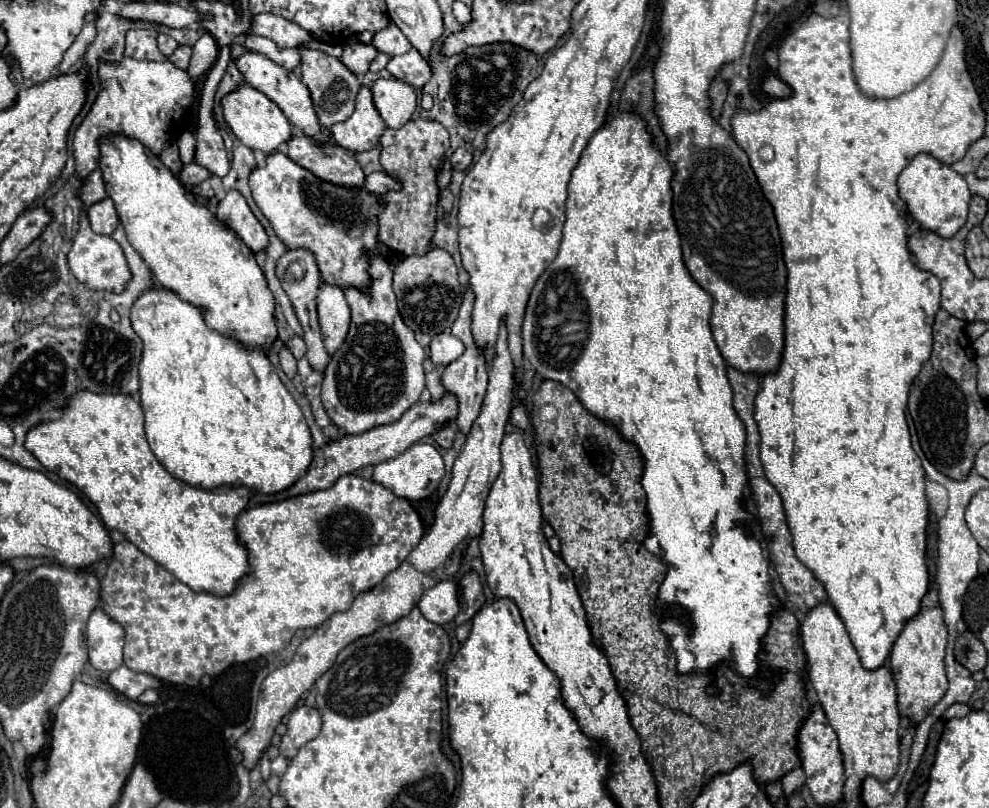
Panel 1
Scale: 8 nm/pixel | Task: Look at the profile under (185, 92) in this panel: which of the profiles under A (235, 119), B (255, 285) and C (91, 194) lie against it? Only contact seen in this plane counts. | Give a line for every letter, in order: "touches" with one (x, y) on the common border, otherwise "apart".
A: apart
B: touches (116, 133)
C: touches (88, 174)

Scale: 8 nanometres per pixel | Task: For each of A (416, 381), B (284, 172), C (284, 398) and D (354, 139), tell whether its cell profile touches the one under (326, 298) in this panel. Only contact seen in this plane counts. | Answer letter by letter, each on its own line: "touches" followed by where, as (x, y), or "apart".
A: touches (349, 320)
B: touches (333, 284)
C: apart
D: apart

